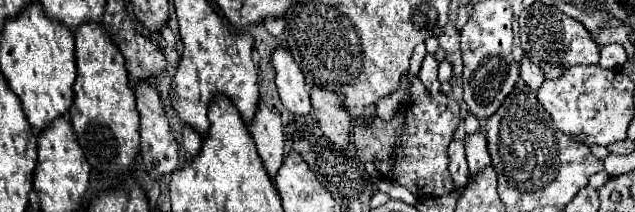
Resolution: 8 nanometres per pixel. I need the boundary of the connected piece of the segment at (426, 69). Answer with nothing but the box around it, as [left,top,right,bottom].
[419,55,441,97]

